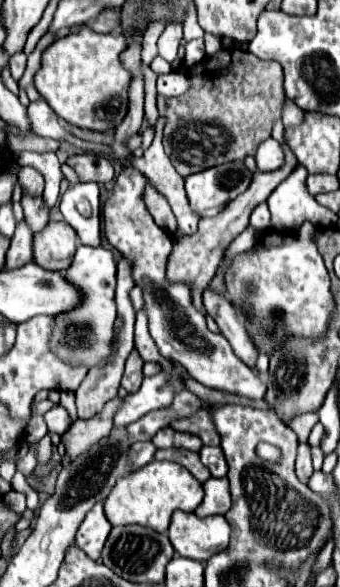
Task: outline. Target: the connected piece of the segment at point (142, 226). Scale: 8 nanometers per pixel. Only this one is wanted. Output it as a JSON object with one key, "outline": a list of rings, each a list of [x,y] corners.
{"outline":[[[135,168],[121,170],[121,174],[115,178],[111,196],[103,204],[103,234],[109,244],[133,264],[131,276],[135,286],[143,290],[143,310],[147,312],[149,334],[159,348],[159,354],[171,362],[181,364],[193,380],[209,388],[235,392],[247,398],[263,398],[263,380],[233,354],[225,336],[215,334],[207,328],[205,316],[193,306],[191,284],[167,280],[165,268],[173,248],[173,238],[167,230],[159,228],[153,216],[147,212],[143,200],[145,182],[145,176],[141,176],[141,172],[137,172]]]}

